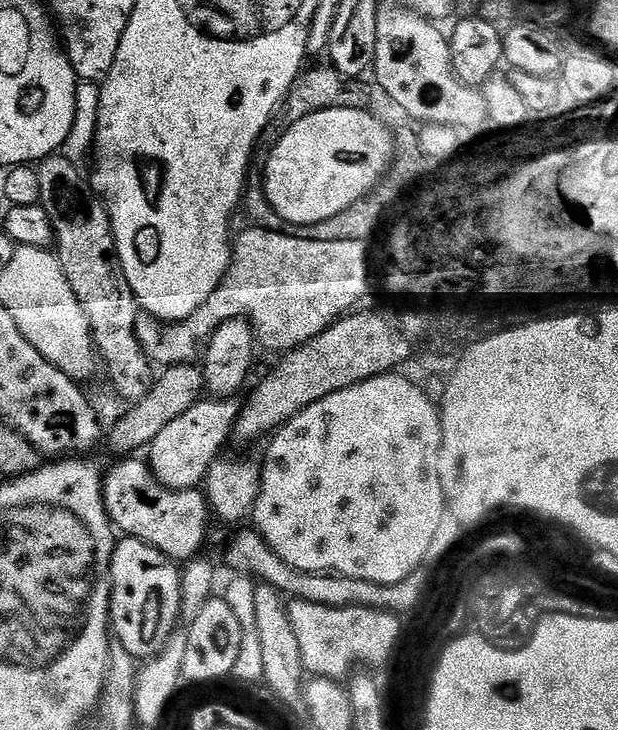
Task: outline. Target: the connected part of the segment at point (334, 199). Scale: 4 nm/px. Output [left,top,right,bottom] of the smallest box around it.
[264,108,394,224]

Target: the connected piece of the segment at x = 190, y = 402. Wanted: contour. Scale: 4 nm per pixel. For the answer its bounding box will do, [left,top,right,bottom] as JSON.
[112,363,205,454]

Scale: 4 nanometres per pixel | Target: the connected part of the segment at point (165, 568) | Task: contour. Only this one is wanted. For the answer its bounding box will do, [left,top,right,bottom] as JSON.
[110,538,181,658]

